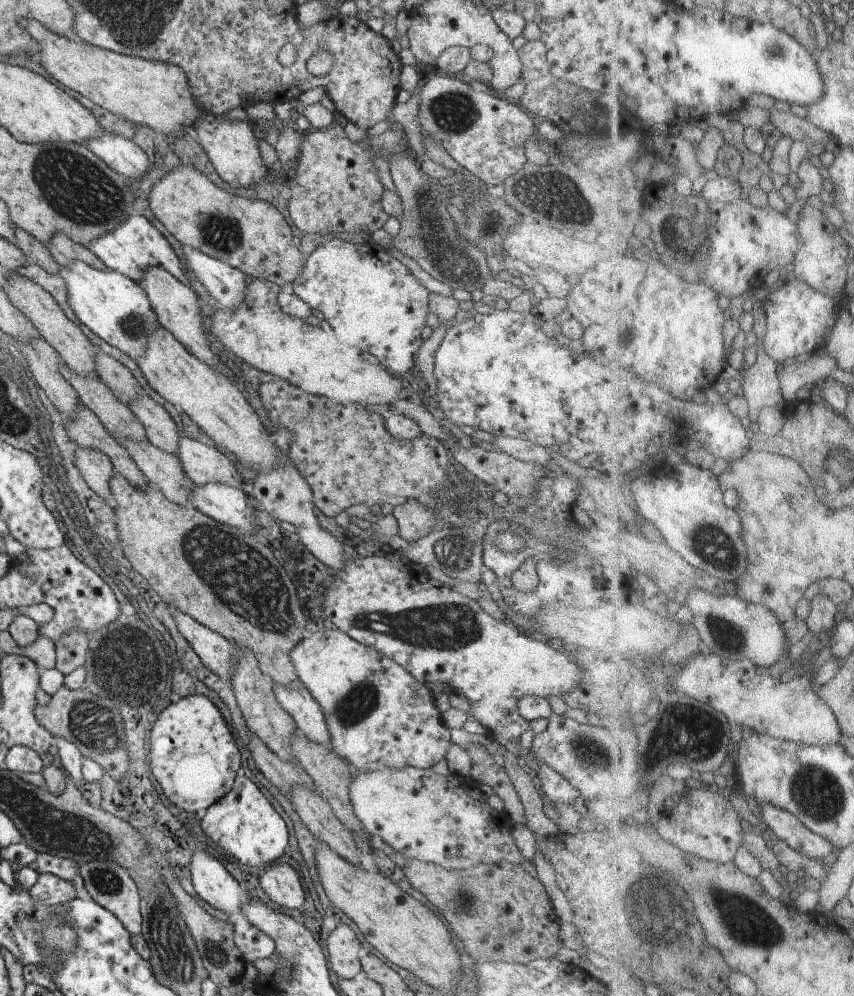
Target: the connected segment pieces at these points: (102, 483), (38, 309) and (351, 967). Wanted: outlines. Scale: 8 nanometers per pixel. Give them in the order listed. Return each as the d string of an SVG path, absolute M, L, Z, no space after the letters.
M77 446L73 458L90 492L105 500L112 500L109 481L115 472L108 456L97 449Z
M22 276L9 278L8 284L3 290L13 305L21 314L24 314L38 330L40 336L46 343L56 351L62 363L66 364L75 374L79 376L93 377L95 372L95 354L97 349L88 341L80 328L71 322L56 300L44 288L33 281Z
M340 924L336 930L328 936L328 962L330 968L341 979L352 979L358 976L361 971L361 963L358 959L361 944L358 941L356 932L346 924Z

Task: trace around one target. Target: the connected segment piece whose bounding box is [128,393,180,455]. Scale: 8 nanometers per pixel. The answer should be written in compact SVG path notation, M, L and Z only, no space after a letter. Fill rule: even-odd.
M141 393L128 406L138 418L145 431L147 441L158 449L177 454L179 433L176 422L148 394Z

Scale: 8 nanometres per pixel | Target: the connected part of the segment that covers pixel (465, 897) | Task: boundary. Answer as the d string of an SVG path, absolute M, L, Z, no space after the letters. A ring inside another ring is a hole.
M408 859L403 870L412 887L421 892L434 909L440 912L440 919L443 922L448 922L450 932L460 939L460 950L464 950L464 954L475 959L477 964L486 960L532 964L536 959L555 959L555 955L562 947L558 940L557 924L551 920L554 911L544 886L520 865L504 861L499 864L481 863L468 869L455 870Z

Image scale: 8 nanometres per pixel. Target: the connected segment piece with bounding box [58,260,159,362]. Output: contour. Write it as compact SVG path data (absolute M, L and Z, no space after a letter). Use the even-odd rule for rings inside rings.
M80 260L60 266L58 274L67 289L68 307L78 320L107 344L137 362L144 355L153 331L159 326L147 295L138 282L111 269L98 271Z

